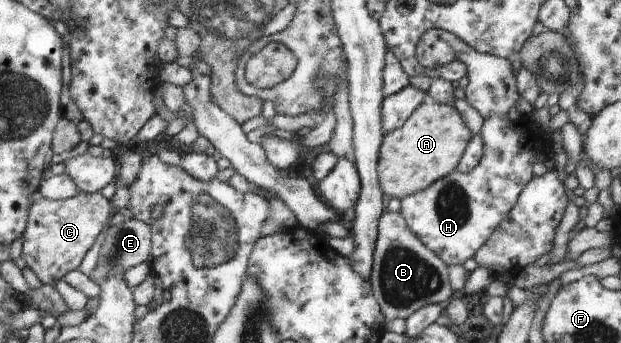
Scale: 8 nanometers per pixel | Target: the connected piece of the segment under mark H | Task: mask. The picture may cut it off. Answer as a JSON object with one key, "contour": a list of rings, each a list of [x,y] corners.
{"contour":[[[442,29],[424,31],[420,38],[415,48],[415,55],[422,67],[435,69],[454,60],[466,65],[469,82],[465,87],[465,99],[483,118],[479,135],[484,148],[479,163],[467,173],[454,170],[448,176],[433,182],[428,188],[400,201],[400,214],[404,217],[408,228],[448,267],[451,264],[464,264],[468,258],[472,258],[512,210],[524,187],[533,178],[532,164],[536,160],[540,161],[540,154],[543,152],[544,145],[548,143],[548,131],[539,128],[534,123],[532,115],[523,115],[516,109],[521,96],[510,59],[479,53],[451,32]]]}

